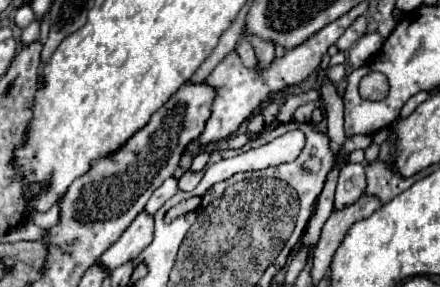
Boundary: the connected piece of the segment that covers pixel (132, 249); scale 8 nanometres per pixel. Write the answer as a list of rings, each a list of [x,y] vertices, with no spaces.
[[[140,212],[134,218],[134,224],[130,224],[130,228],[126,228],[126,232],[118,238],[118,242],[114,242],[102,256],[100,256],[100,264],[106,266],[106,270],[114,270],[124,262],[134,260],[154,238],[154,216],[148,212]]]

